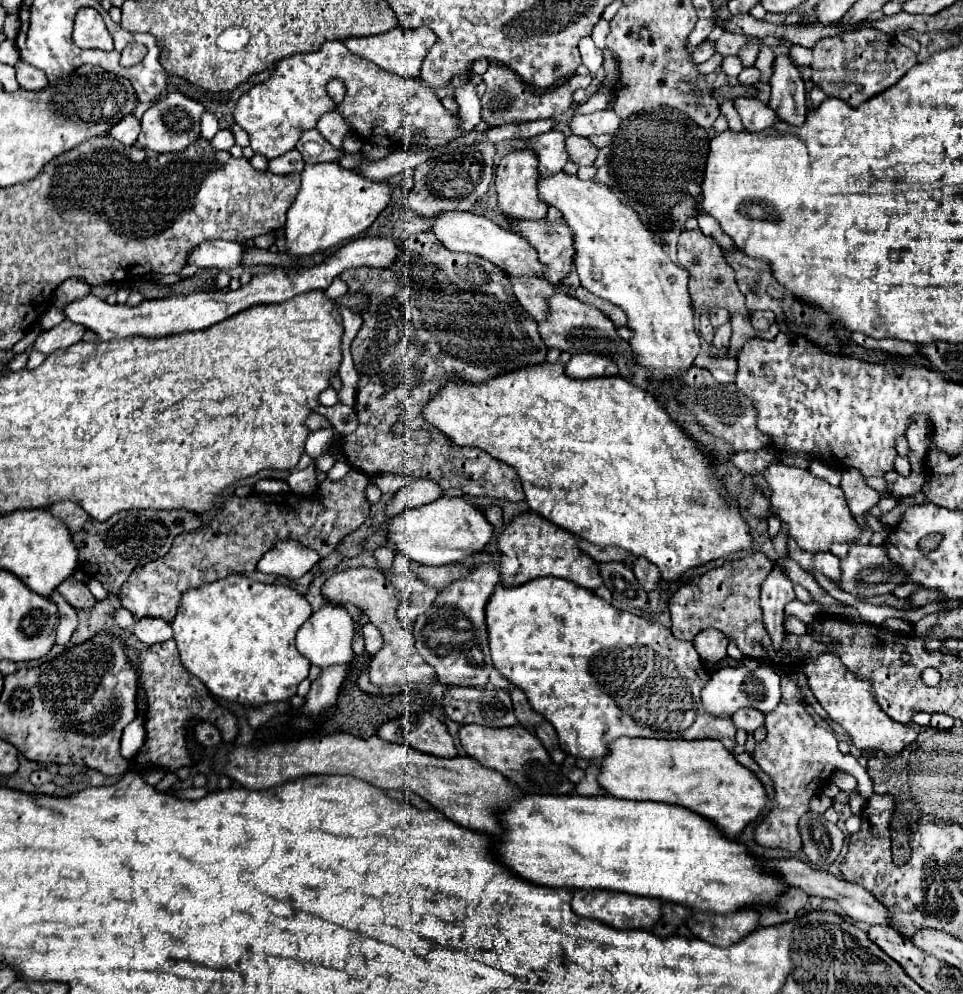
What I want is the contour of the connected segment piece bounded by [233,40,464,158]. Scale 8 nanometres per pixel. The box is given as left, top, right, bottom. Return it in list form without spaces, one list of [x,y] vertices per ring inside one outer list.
[[[335,40],[325,42],[317,52],[295,54],[277,62],[275,72],[267,82],[253,86],[237,100],[233,118],[249,134],[253,152],[263,154],[265,158],[277,158],[295,148],[301,134],[315,128],[319,116],[335,108],[335,102],[327,94],[327,84],[333,78],[339,78],[345,84],[345,98],[339,110],[363,142],[401,148],[411,140],[413,132],[423,130],[427,134],[427,146],[437,148],[464,134],[459,129],[459,114],[447,112],[435,92],[423,86],[423,82],[395,76],[393,72],[351,54],[343,42]]]

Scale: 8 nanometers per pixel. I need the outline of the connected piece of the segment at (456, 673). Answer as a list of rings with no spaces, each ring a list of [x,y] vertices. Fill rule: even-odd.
[[[483,564],[471,572],[465,580],[457,580],[449,588],[441,590],[433,606],[421,614],[415,622],[413,636],[417,640],[415,648],[427,664],[437,670],[437,676],[447,686],[479,686],[489,682],[493,670],[487,626],[485,626],[485,604],[499,584],[499,572],[493,564]]]

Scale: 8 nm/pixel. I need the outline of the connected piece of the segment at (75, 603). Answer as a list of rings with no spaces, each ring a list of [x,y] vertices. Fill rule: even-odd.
[[[63,580],[57,586],[57,592],[73,606],[73,608],[91,608],[95,604],[95,598],[91,596],[91,592],[87,590],[87,586],[83,582],[77,580]]]

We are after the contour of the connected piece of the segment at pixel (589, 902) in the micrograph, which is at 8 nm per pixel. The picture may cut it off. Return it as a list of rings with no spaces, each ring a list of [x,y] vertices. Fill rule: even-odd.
[[[577,890],[571,906],[573,906],[573,912],[583,918],[593,918],[593,920],[599,920],[603,924],[609,924],[609,926],[621,928],[621,930],[633,930],[633,928],[651,930],[661,920],[661,902],[659,900],[611,892],[611,890]]]

